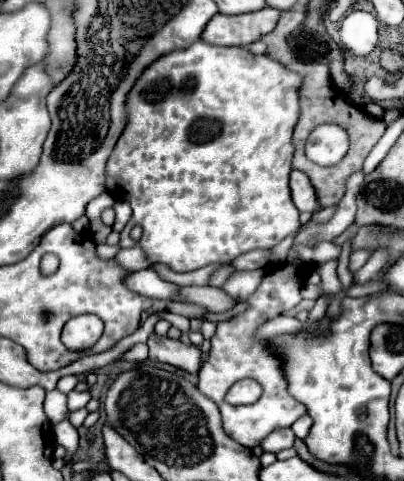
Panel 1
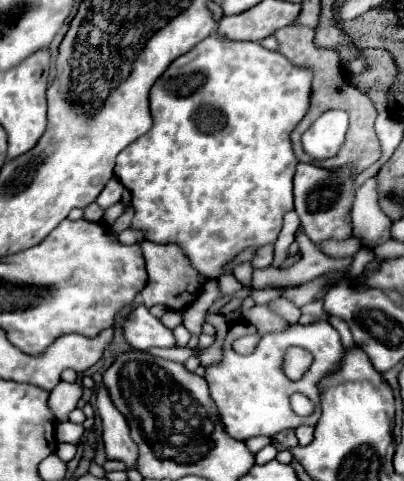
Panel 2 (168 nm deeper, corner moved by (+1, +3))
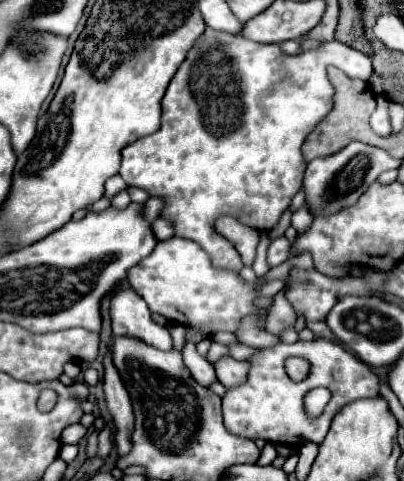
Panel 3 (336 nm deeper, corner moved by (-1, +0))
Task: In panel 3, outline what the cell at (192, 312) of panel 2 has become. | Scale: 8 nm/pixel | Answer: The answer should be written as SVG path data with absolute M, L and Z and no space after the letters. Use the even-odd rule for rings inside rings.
M211 342L211 346L207 355L207 360L210 363L215 363L221 357L230 355L228 348L217 342Z

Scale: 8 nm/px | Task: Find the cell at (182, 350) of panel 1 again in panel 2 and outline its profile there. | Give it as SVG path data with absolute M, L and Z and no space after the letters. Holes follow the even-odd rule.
M136 306L122 322L126 342L136 350L148 348L172 348L174 336L158 318L154 318L146 306Z

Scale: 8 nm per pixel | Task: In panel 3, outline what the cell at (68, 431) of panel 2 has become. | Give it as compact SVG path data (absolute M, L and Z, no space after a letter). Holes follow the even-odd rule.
M82 423L68 425L66 431L62 431L62 443L74 443L74 445L76 445L86 433L88 433L88 429L86 429Z

